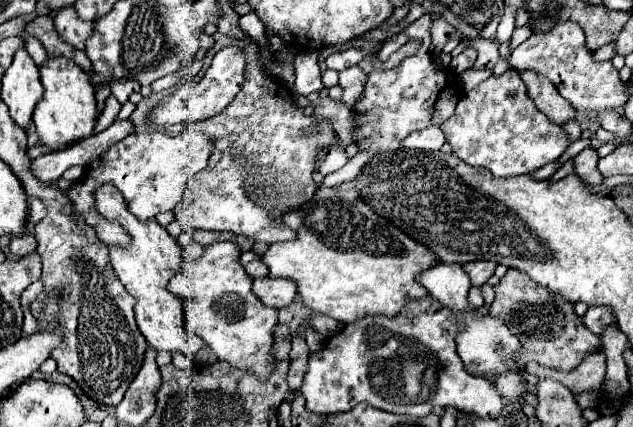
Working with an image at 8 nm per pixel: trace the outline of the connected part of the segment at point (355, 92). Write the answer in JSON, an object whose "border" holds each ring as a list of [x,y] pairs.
{"border":[[[355,65],[355,67],[349,67],[349,69],[343,69],[339,73],[339,85],[343,87],[343,103],[347,107],[353,107],[357,103],[357,99],[361,97],[363,93],[363,87],[365,87],[365,81],[363,81],[363,71]]]}

